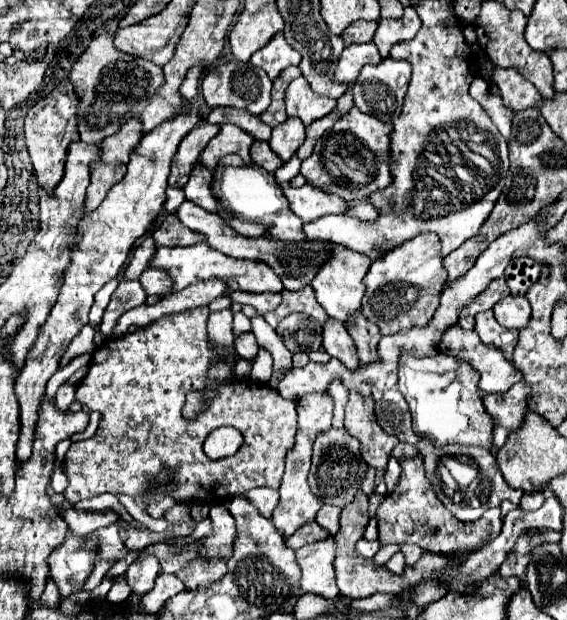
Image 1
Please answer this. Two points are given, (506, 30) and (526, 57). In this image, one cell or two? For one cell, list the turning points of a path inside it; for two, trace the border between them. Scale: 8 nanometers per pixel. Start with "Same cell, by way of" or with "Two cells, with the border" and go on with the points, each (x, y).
Same cell, by way of (525, 50)

